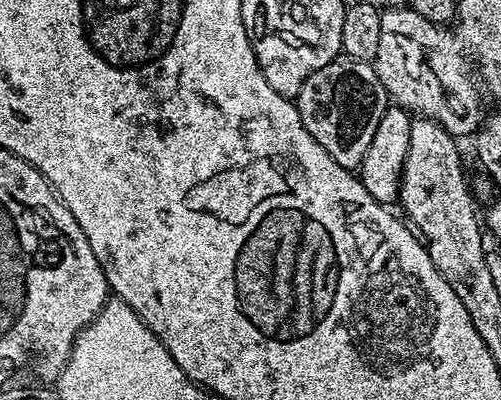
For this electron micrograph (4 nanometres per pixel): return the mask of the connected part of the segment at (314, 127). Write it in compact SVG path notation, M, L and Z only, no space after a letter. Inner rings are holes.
M340 54L328 66L320 66L298 91L298 113L312 138L342 168L361 169L364 154L376 135L376 125L384 118L388 97L373 63Z

